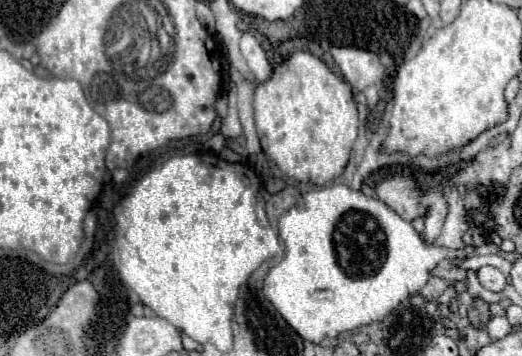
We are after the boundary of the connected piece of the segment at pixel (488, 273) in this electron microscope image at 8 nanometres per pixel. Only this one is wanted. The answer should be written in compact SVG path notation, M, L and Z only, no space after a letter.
M482 266L480 270L476 270L476 276L480 280L480 284L492 292L500 292L506 286L506 278L498 268L492 266Z

